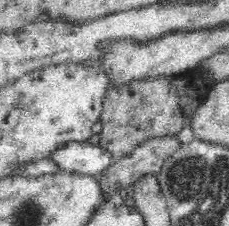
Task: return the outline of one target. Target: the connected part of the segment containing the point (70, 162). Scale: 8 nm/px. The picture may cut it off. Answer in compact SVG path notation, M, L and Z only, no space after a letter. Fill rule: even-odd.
M65 142L63 146L55 147L55 150L47 156L59 169L77 172L81 174L93 174L100 176L112 163L111 154L102 147L93 146L89 142Z

